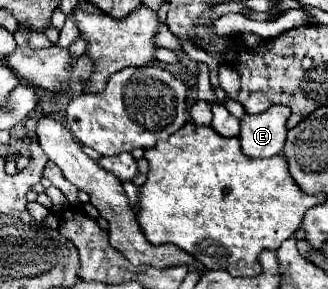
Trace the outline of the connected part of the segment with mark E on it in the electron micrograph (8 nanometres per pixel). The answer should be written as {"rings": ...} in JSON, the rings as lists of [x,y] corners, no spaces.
{"rings":[[[272,105],[264,113],[244,115],[240,123],[242,153],[252,159],[264,159],[280,155],[286,139],[286,121],[290,109],[284,105]]]}

